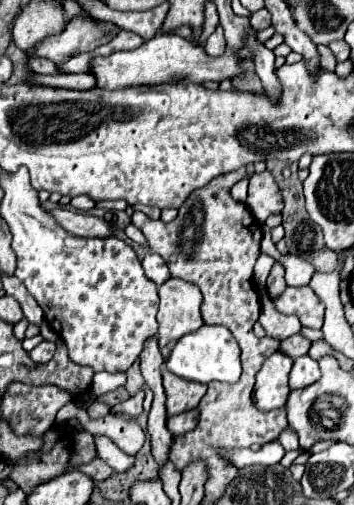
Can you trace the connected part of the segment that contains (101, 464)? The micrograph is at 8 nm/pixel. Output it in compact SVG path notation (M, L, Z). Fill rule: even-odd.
M95 457L95 459L89 461L89 463L77 465L77 469L83 471L83 473L87 473L89 477L93 477L95 481L103 481L103 479L109 479L109 477L111 477L111 467L109 467L105 461L101 461L99 457Z

